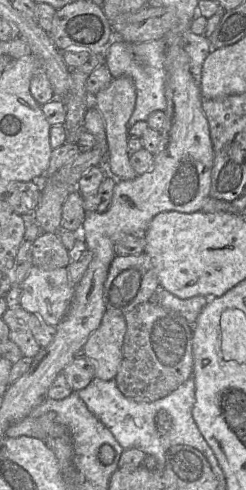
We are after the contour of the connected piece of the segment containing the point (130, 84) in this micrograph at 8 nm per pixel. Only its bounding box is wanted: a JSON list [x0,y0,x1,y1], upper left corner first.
[91,75,137,181]

